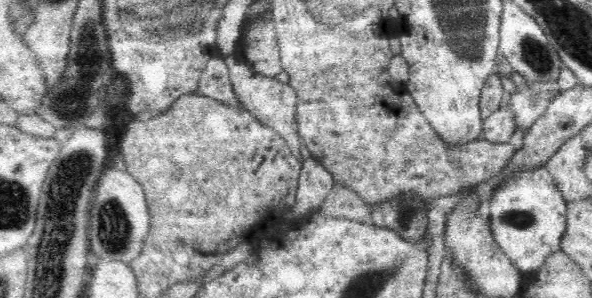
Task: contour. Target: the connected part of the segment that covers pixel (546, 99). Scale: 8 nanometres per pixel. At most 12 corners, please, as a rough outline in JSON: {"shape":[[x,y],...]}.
{"shape":[[559,79],[526,82],[504,105],[515,113],[516,136],[561,94]]}

